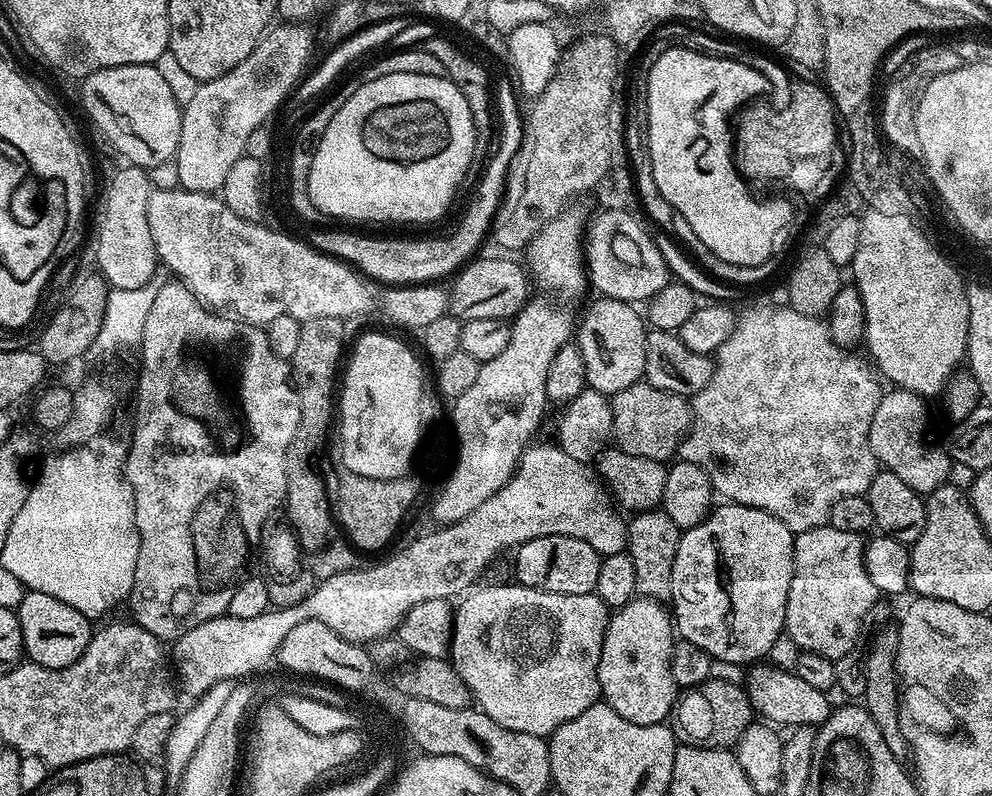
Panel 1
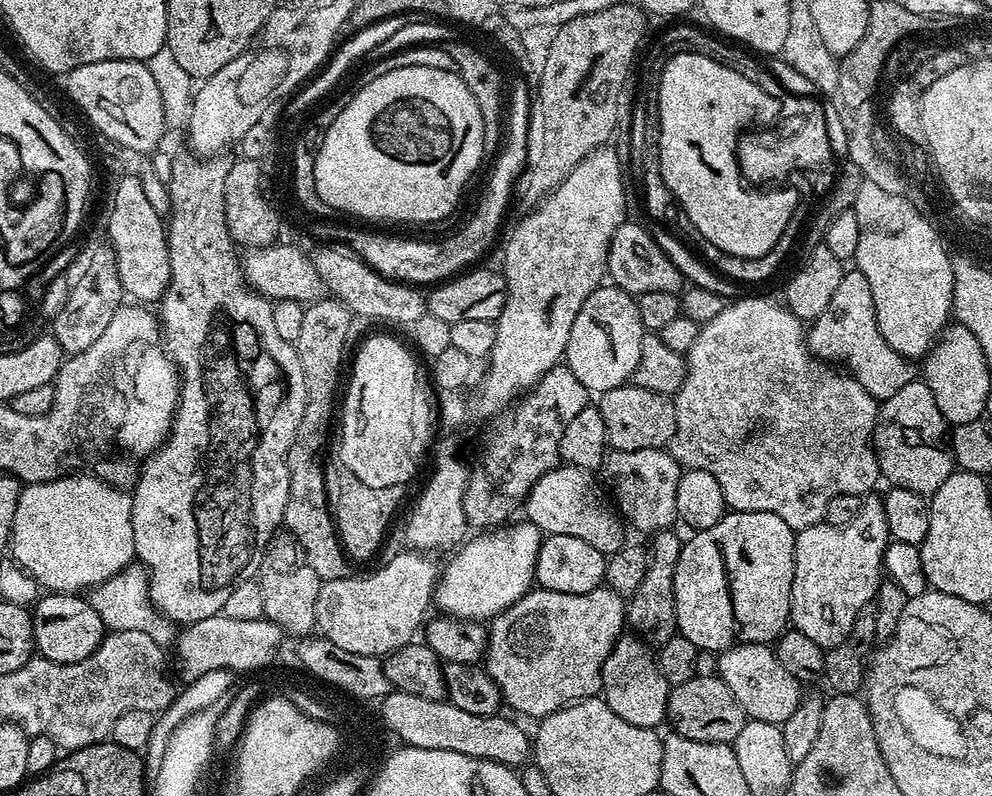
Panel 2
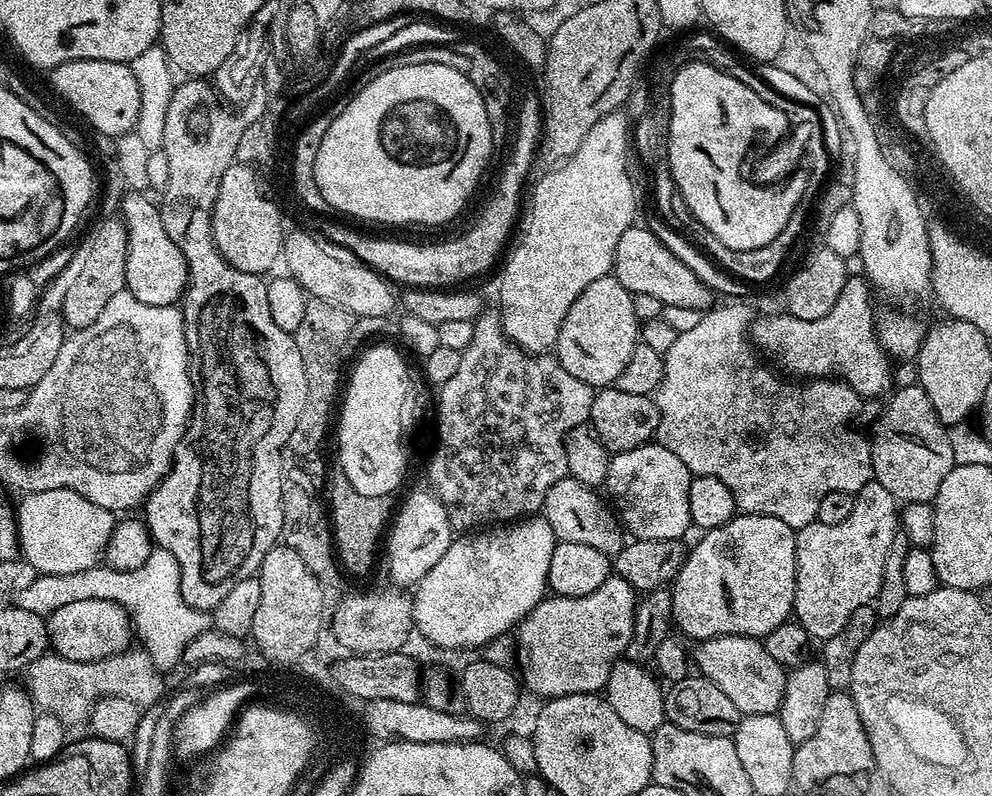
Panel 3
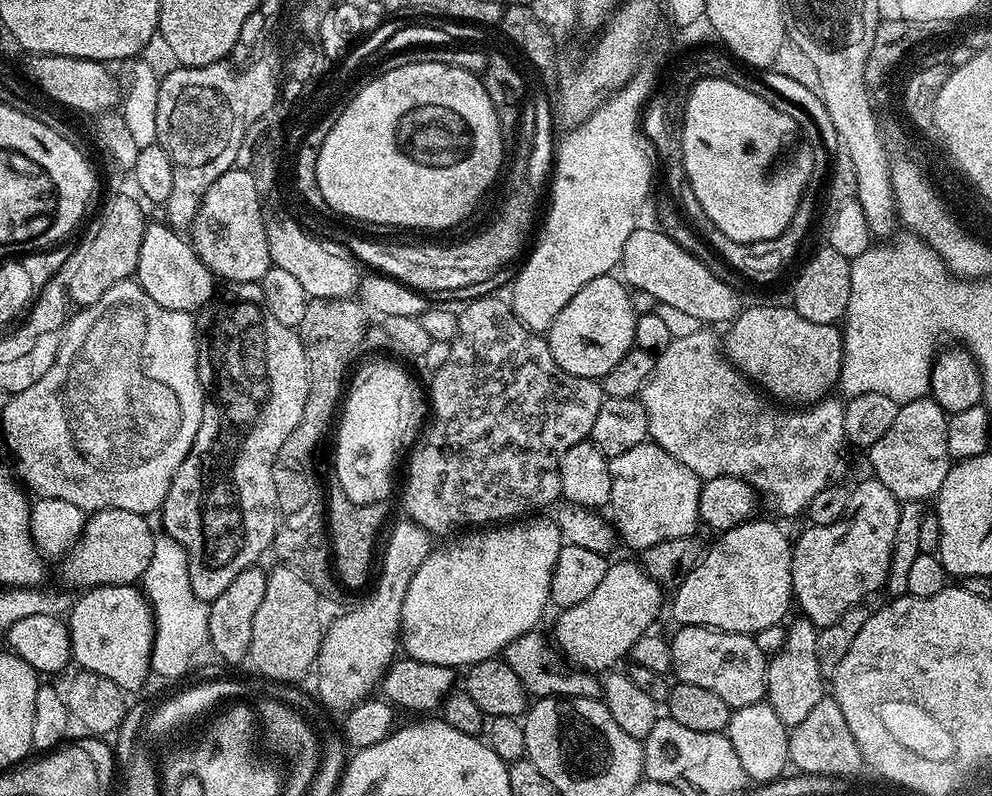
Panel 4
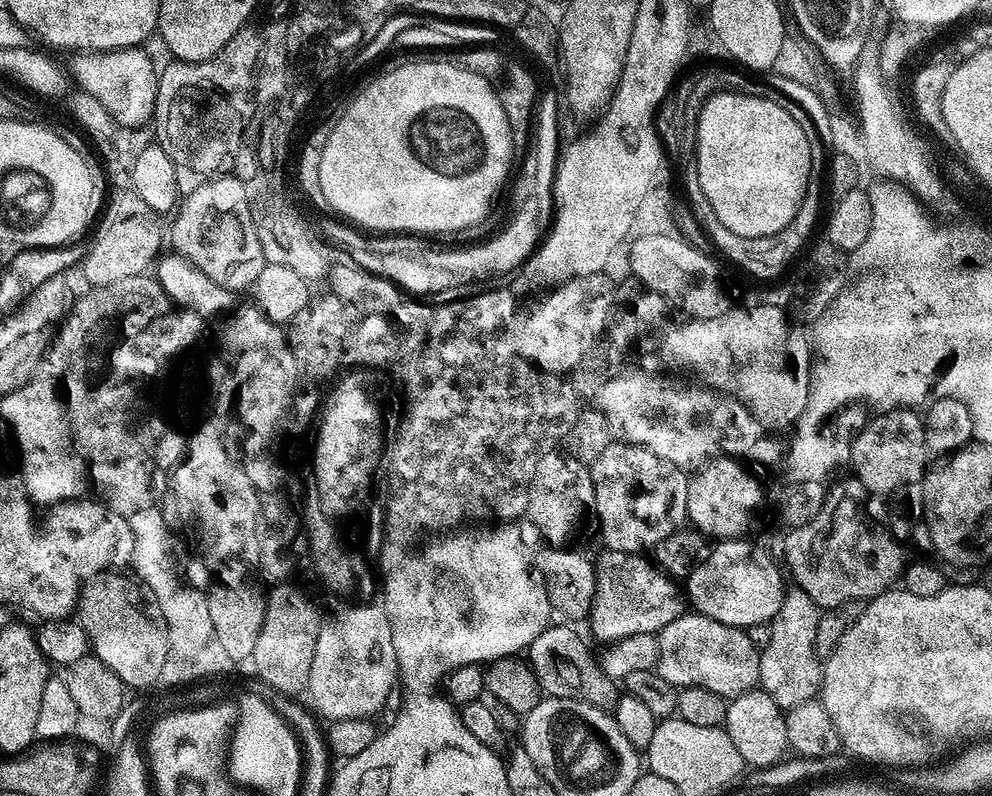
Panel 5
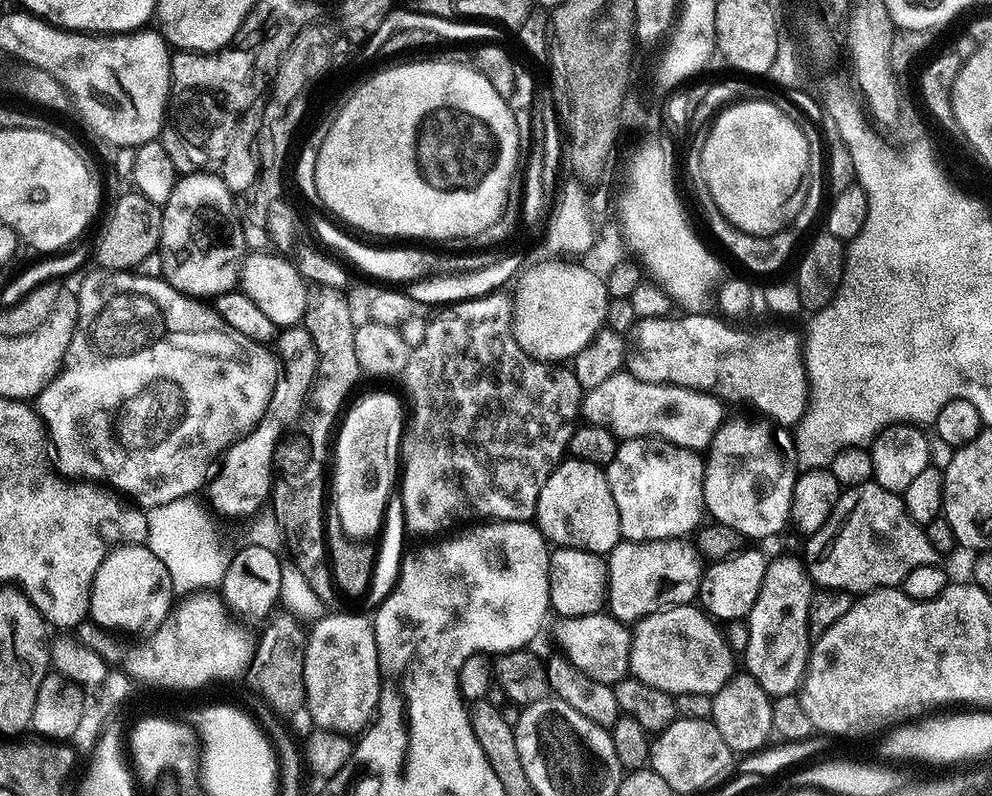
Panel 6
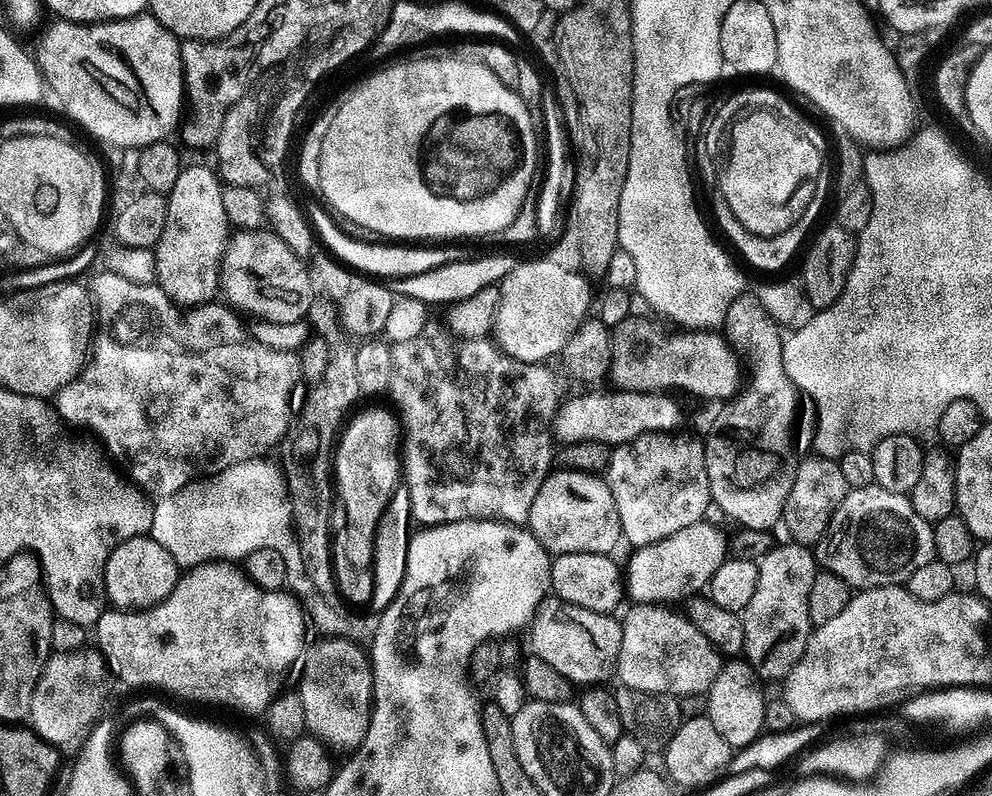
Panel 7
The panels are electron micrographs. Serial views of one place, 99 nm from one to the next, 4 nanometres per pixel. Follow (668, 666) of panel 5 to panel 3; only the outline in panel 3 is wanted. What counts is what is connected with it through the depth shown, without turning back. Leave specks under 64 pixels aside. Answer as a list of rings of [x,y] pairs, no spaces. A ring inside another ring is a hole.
[[[715,636],[701,640],[694,648],[694,668],[738,706],[744,716],[779,713],[784,697],[785,665],[774,660],[763,639],[755,636]]]

